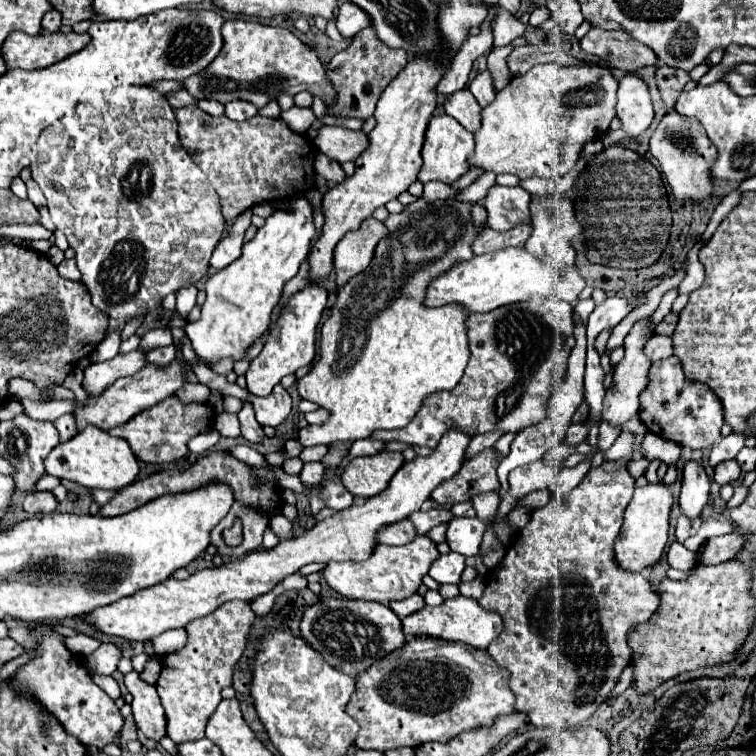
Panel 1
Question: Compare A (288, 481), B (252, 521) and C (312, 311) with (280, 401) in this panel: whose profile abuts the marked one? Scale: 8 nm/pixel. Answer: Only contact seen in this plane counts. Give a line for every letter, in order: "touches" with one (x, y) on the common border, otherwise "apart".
A: apart
B: apart
C: touches (257, 395)

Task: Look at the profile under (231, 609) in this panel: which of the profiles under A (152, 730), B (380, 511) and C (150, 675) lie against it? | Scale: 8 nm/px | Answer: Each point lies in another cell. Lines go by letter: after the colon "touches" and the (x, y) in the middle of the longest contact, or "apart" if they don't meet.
A: touches (163, 709)
B: touches (216, 608)
C: touches (159, 673)

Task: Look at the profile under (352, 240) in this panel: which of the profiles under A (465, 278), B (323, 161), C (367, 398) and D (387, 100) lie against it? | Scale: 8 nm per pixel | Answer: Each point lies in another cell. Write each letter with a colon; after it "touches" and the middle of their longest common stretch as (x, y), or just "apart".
A: apart
B: apart
C: touches (372, 257)
D: touches (342, 237)

